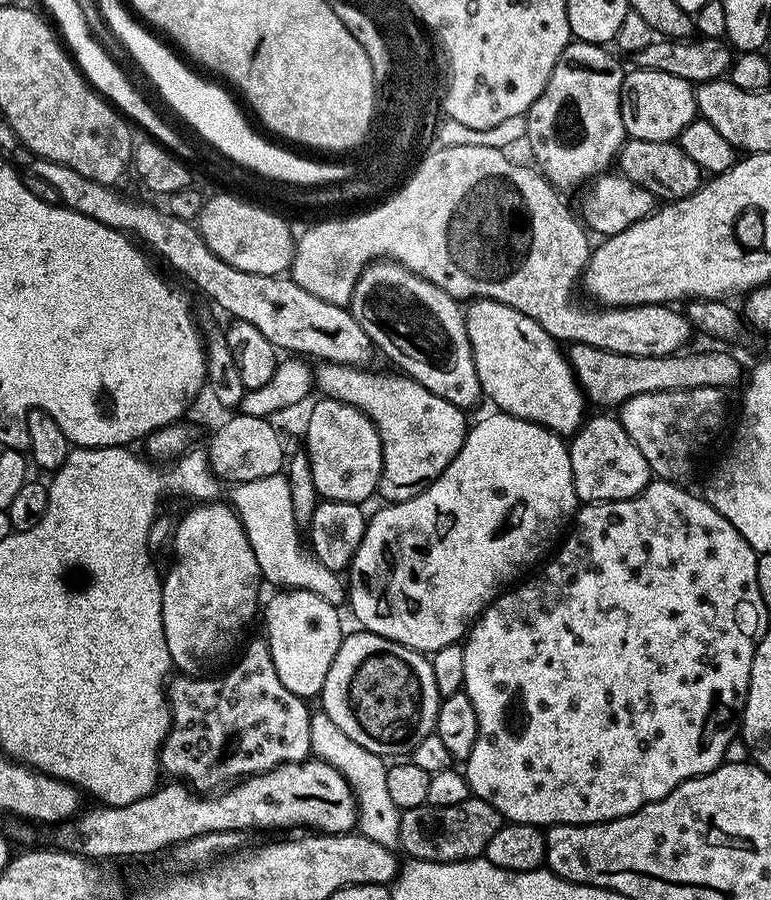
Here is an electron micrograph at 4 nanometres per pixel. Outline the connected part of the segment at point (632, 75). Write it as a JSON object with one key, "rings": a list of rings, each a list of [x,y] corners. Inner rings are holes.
{"rings":[[[633,67],[625,71],[620,87],[620,117],[629,137],[646,142],[675,141],[697,116],[696,90],[689,81],[658,69]]]}

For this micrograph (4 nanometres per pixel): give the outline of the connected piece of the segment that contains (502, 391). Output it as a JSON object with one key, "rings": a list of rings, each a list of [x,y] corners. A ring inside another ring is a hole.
{"rings":[[[473,300],[464,308],[466,334],[470,338],[470,350],[474,354],[474,370],[478,374],[481,393],[496,403],[495,407],[509,416],[540,424],[552,432],[574,434],[586,419],[586,401],[580,383],[568,365],[567,355],[561,345],[552,339],[534,318],[526,318],[518,310],[497,300]]]}

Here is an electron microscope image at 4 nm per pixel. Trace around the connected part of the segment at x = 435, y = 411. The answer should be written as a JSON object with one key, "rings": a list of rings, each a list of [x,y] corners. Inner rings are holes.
{"rings":[[[320,362],[314,368],[314,384],[320,388],[329,400],[341,400],[354,406],[362,414],[370,418],[372,425],[378,430],[378,438],[382,442],[382,474],[378,496],[381,501],[395,502],[409,500],[422,490],[430,487],[437,478],[450,466],[450,462],[462,450],[465,438],[468,437],[470,420],[467,420],[465,409],[446,402],[446,398],[438,398],[426,386],[409,376],[392,372],[371,372],[371,367],[355,368],[349,364],[330,364]]]}

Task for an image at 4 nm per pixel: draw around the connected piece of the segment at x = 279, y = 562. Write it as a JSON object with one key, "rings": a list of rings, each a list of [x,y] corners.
{"rings":[[[281,474],[270,478],[258,478],[254,482],[242,482],[231,489],[231,507],[236,509],[242,526],[248,535],[254,558],[258,558],[261,577],[280,590],[301,588],[310,590],[326,602],[340,606],[346,600],[346,584],[341,573],[326,570],[318,562],[302,539],[302,528],[296,523],[293,501],[290,499],[290,486],[287,475]]]}

